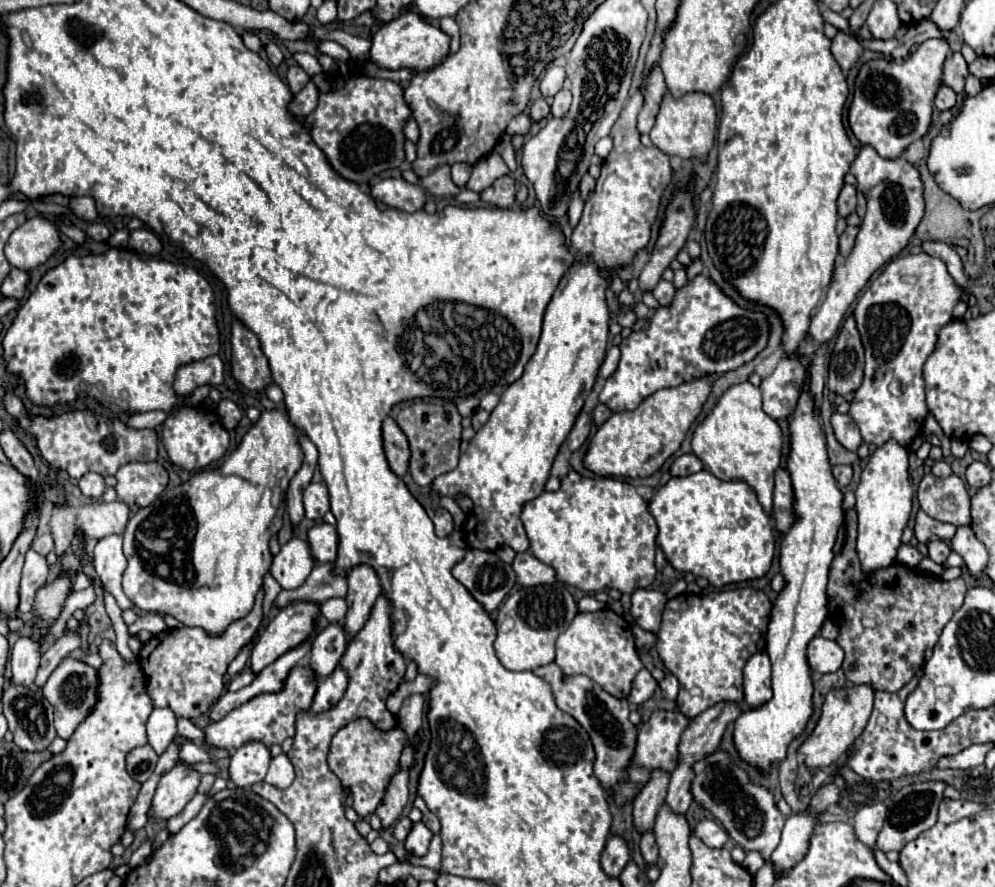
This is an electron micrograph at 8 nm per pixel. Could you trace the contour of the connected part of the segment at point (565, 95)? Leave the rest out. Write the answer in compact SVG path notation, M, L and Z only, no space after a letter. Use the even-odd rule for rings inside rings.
M560 90L560 92L554 96L554 102L552 102L552 116L556 116L556 118L564 116L564 114L568 112L570 104L572 104L572 94L570 94L570 90Z

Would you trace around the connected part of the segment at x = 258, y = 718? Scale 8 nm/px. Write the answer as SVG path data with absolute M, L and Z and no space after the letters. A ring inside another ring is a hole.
M294 666L288 672L288 678L284 680L282 688L278 692L266 692L260 696L254 696L246 704L234 708L230 714L226 714L218 722L210 722L206 732L206 742L214 748L226 748L236 750L242 744L250 740L260 740L268 748L272 744L282 744L286 738L294 736L294 718L300 710L308 710L316 692L316 674L308 666Z

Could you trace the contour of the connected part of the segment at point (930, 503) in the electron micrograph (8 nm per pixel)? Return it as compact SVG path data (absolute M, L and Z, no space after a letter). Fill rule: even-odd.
M926 474L918 486L918 502L920 508L940 520L950 522L954 526L970 524L970 496L973 497L976 489L969 487L960 476L950 474L946 478L938 478L934 474Z

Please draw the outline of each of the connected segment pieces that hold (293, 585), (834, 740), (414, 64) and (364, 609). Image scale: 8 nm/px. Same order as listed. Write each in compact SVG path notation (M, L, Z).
M294 538L273 557L270 574L284 590L296 590L310 576L314 564L316 560L312 560L308 540Z
M868 684L830 690L814 732L798 748L798 752L806 756L806 766L808 768L828 768L828 766L838 764L840 758L844 758L848 748L854 744L854 740L860 736L860 732L868 724L872 704L874 704L874 688Z
M406 10L402 12L396 20L384 24L372 38L372 50L370 50L370 60L376 62L382 68L412 68L416 72L428 70L436 64L440 64L450 46L450 36L442 32L440 24L430 22L426 16L420 16L416 10Z
M358 564L348 574L348 614L344 618L344 628L350 634L348 640L364 626L370 616L370 610L380 594L380 580L376 570L368 564Z

